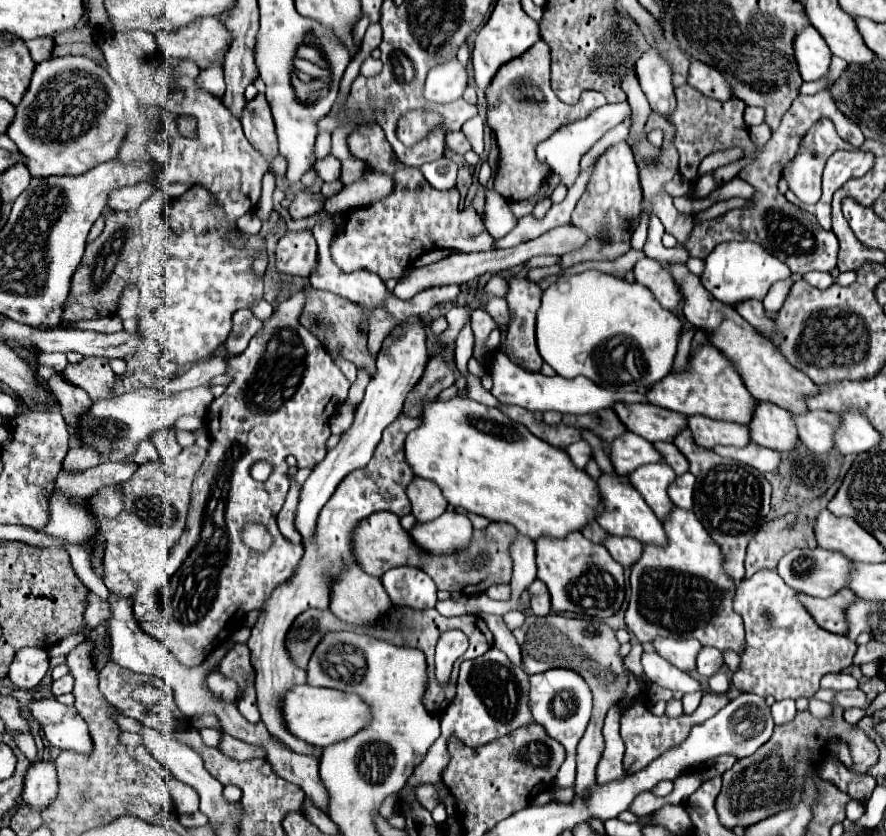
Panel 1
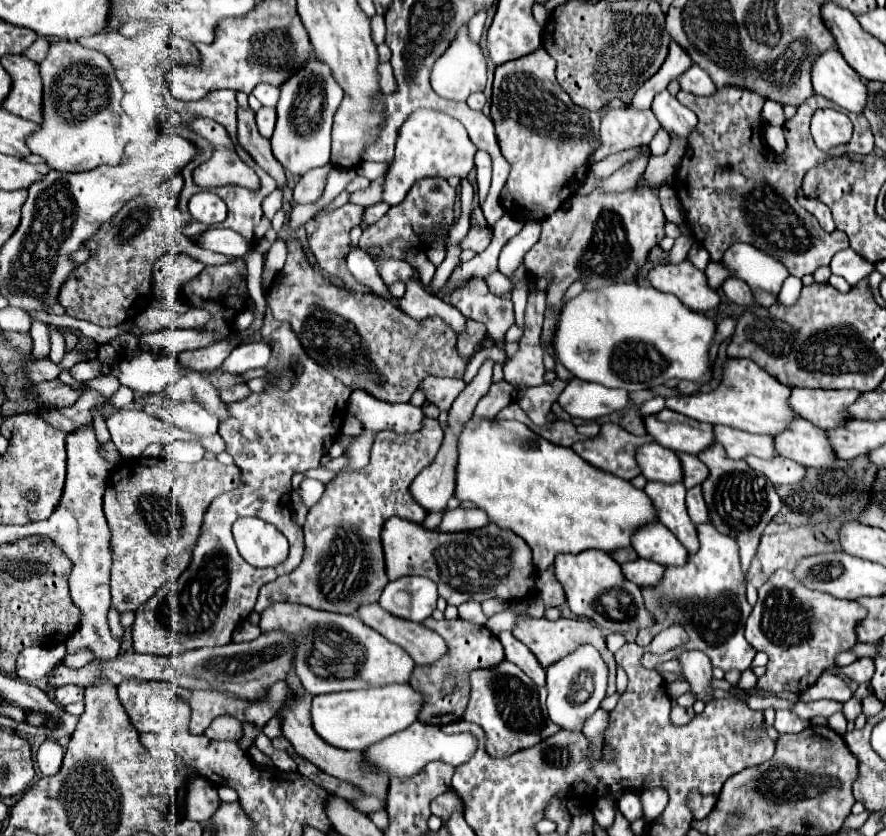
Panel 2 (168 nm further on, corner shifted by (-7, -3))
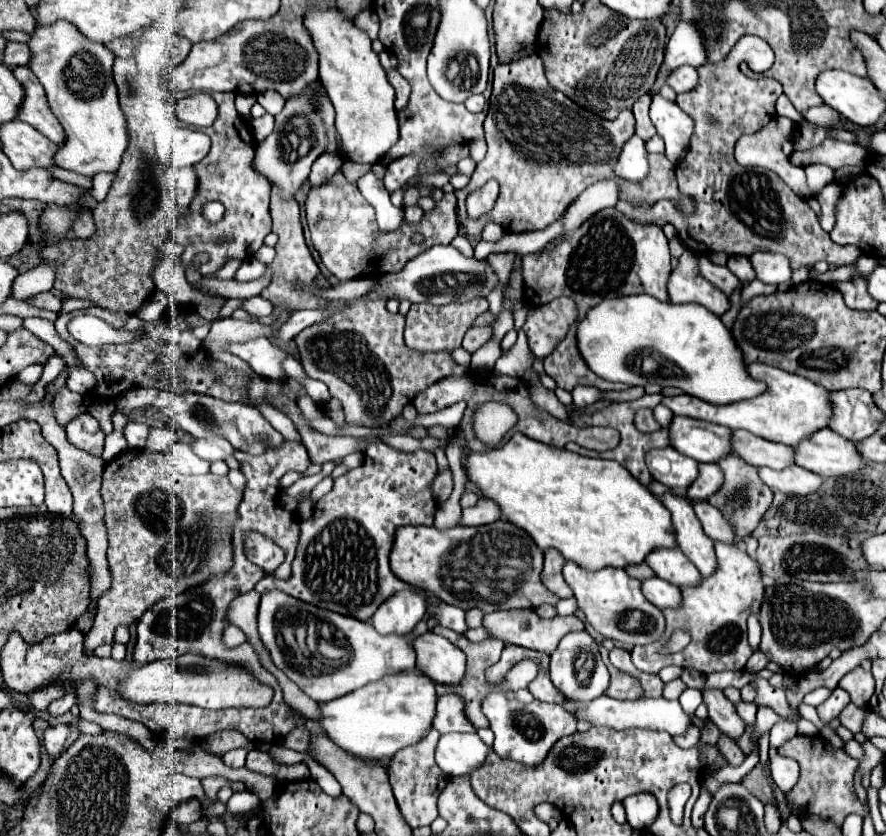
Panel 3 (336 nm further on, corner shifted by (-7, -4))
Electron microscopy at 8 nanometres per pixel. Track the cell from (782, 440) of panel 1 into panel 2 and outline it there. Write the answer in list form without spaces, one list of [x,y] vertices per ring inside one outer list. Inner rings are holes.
[[[795,418],[793,426],[775,438],[777,454],[799,462],[805,468],[829,468],[835,462],[835,450],[825,430],[805,418]]]

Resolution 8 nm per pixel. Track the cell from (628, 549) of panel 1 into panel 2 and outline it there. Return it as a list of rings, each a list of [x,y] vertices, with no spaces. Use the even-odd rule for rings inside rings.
[[[639,558],[635,562],[625,562],[621,568],[623,568],[625,578],[635,582],[641,588],[657,586],[663,580],[663,572],[665,572],[665,568],[661,564],[649,562],[645,558]]]

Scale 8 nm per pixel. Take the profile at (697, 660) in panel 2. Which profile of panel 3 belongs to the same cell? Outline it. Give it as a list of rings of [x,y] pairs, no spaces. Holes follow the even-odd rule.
[[[701,689],[703,693],[703,703],[707,705],[709,711],[709,719],[729,737],[737,739],[743,733],[743,719],[737,715],[735,705],[723,695],[721,689]]]

